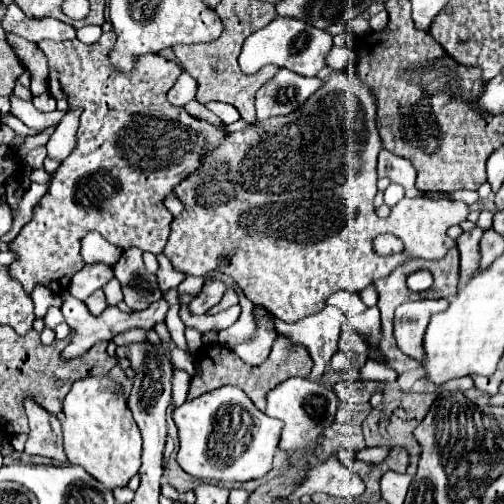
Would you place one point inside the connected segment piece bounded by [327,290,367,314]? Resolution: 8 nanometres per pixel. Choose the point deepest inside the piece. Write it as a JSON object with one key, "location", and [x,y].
{"location":[344,298]}

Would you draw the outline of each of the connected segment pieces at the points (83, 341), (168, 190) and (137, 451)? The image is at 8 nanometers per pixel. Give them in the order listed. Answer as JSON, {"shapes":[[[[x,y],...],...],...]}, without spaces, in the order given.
{"shapes":[[[[63,292],[61,296],[63,296],[63,306],[61,306],[61,310],[63,310],[65,322],[69,324],[71,334],[73,334],[69,346],[61,352],[61,358],[63,358],[63,360],[71,360],[71,358],[83,356],[93,344],[97,344],[97,342],[101,342],[101,340],[109,340],[109,338],[113,338],[113,334],[117,334],[117,332],[121,332],[121,330],[127,330],[127,328],[153,328],[155,322],[163,322],[163,320],[165,320],[165,314],[167,314],[167,302],[165,302],[165,300],[159,300],[159,302],[153,302],[147,310],[133,312],[133,314],[125,314],[125,312],[121,312],[117,306],[109,306],[109,308],[105,308],[99,316],[93,316],[93,314],[87,310],[87,306],[85,306],[81,300],[73,298],[69,292]]],[[[111,30],[111,32],[105,32],[95,44],[83,44],[83,42],[79,42],[77,38],[73,38],[73,40],[67,40],[67,42],[43,40],[43,42],[39,42],[37,46],[39,46],[39,50],[45,54],[45,58],[47,58],[47,66],[49,66],[47,88],[51,86],[51,88],[49,88],[49,94],[53,94],[55,98],[65,98],[65,100],[71,104],[71,108],[83,108],[83,114],[81,114],[81,120],[79,120],[77,144],[75,144],[73,152],[71,152],[71,154],[63,160],[63,164],[59,166],[59,170],[57,170],[57,174],[55,174],[55,178],[53,178],[47,194],[37,200],[37,204],[35,204],[35,208],[33,208],[33,218],[23,226],[23,230],[19,232],[19,236],[9,244],[9,252],[13,252],[13,254],[17,256],[17,260],[9,266],[9,274],[11,274],[11,278],[19,280],[19,284],[23,286],[23,290],[25,290],[29,296],[31,296],[31,292],[33,292],[33,288],[35,288],[37,284],[49,288],[53,294],[61,294],[61,292],[69,286],[71,278],[83,268],[83,258],[81,258],[81,252],[79,252],[79,250],[81,250],[81,240],[83,240],[83,236],[85,236],[89,230],[97,230],[109,244],[119,246],[119,248],[123,248],[123,250],[127,250],[127,248],[131,248],[131,246],[137,246],[137,248],[141,248],[143,252],[151,252],[151,254],[163,252],[163,246],[165,246],[165,242],[167,242],[167,238],[169,238],[169,224],[171,224],[171,220],[173,220],[173,216],[171,216],[171,214],[167,212],[167,208],[163,206],[163,198],[165,198],[167,194],[173,194],[173,188],[175,188],[187,174],[191,174],[191,170],[195,170],[195,168],[199,166],[199,162],[203,160],[203,156],[205,156],[207,152],[211,152],[215,146],[219,146],[219,142],[223,142],[223,138],[227,136],[227,132],[223,130],[223,126],[215,128],[215,126],[211,126],[209,122],[201,122],[201,120],[189,116],[183,108],[177,108],[177,106],[167,104],[165,94],[167,94],[167,90],[175,84],[175,80],[179,78],[179,74],[183,72],[183,68],[181,68],[177,62],[169,62],[169,60],[165,60],[163,56],[157,56],[157,54],[143,54],[143,56],[139,56],[139,58],[135,60],[135,66],[133,66],[133,70],[131,70],[129,74],[123,74],[123,72],[115,70],[115,68],[109,64],[109,52],[111,52],[109,46],[115,46],[115,32],[113,32],[113,30]]],[[[83,378],[73,384],[63,400],[63,450],[73,466],[83,466],[107,490],[123,488],[141,466],[141,434],[119,386],[103,378]]]]}

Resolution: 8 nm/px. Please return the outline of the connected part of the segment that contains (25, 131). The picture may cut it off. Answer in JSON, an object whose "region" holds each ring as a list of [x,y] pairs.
{"region":[[[9,112],[9,114],[3,114],[3,116],[1,116],[1,122],[7,124],[7,126],[9,126],[15,134],[19,134],[19,136],[35,136],[35,134],[39,134],[39,132],[27,128],[27,126],[25,126],[19,118],[15,118],[11,112]]]}

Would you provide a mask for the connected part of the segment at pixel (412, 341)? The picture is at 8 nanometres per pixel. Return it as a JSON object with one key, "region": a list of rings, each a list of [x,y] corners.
{"region":[[[417,300],[417,302],[405,302],[395,310],[393,318],[393,334],[397,340],[397,346],[403,354],[409,354],[411,358],[423,356],[423,334],[429,324],[429,318],[445,310],[449,306],[449,300]]]}

